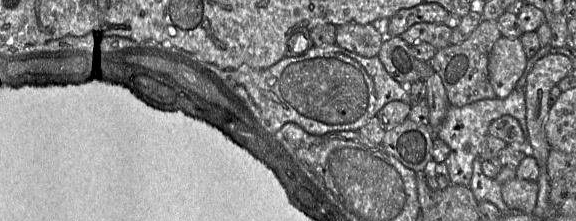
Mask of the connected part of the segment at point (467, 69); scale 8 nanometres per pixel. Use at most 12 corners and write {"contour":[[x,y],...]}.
{"contour":[[483,20],[430,61],[452,106],[496,99],[489,54],[502,36]]}

